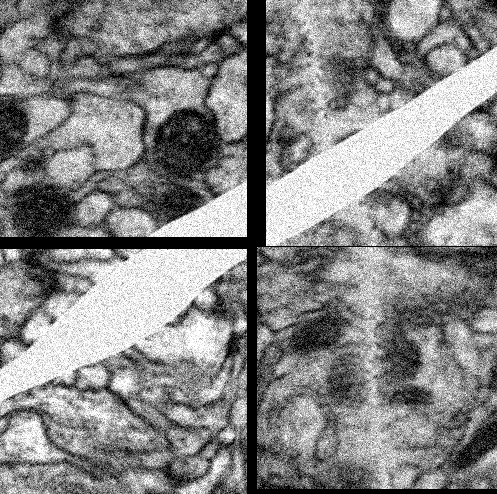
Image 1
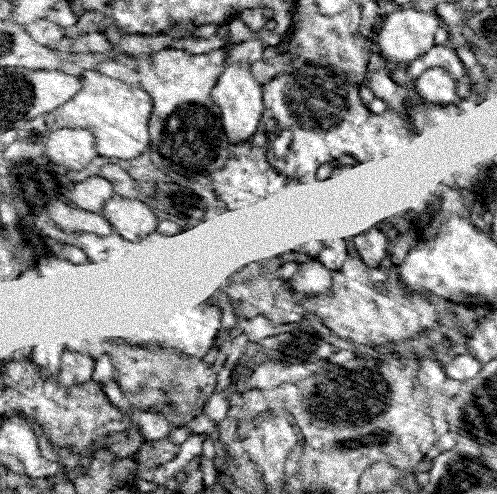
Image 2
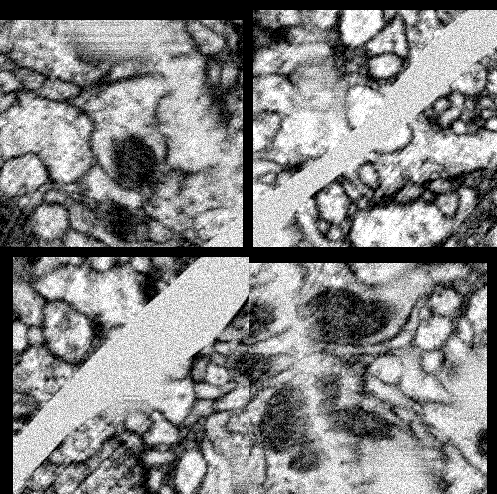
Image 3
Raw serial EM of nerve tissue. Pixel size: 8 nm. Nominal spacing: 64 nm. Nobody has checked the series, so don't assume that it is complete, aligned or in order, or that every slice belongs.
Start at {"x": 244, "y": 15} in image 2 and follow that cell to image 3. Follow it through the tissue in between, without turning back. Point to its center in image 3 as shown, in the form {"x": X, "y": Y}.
{"x": 208, "y": 43}

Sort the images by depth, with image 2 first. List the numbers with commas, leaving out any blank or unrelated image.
2, 1, 3

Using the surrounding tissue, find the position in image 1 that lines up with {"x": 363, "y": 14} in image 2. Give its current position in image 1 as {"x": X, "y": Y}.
{"x": 364, "y": 0}

